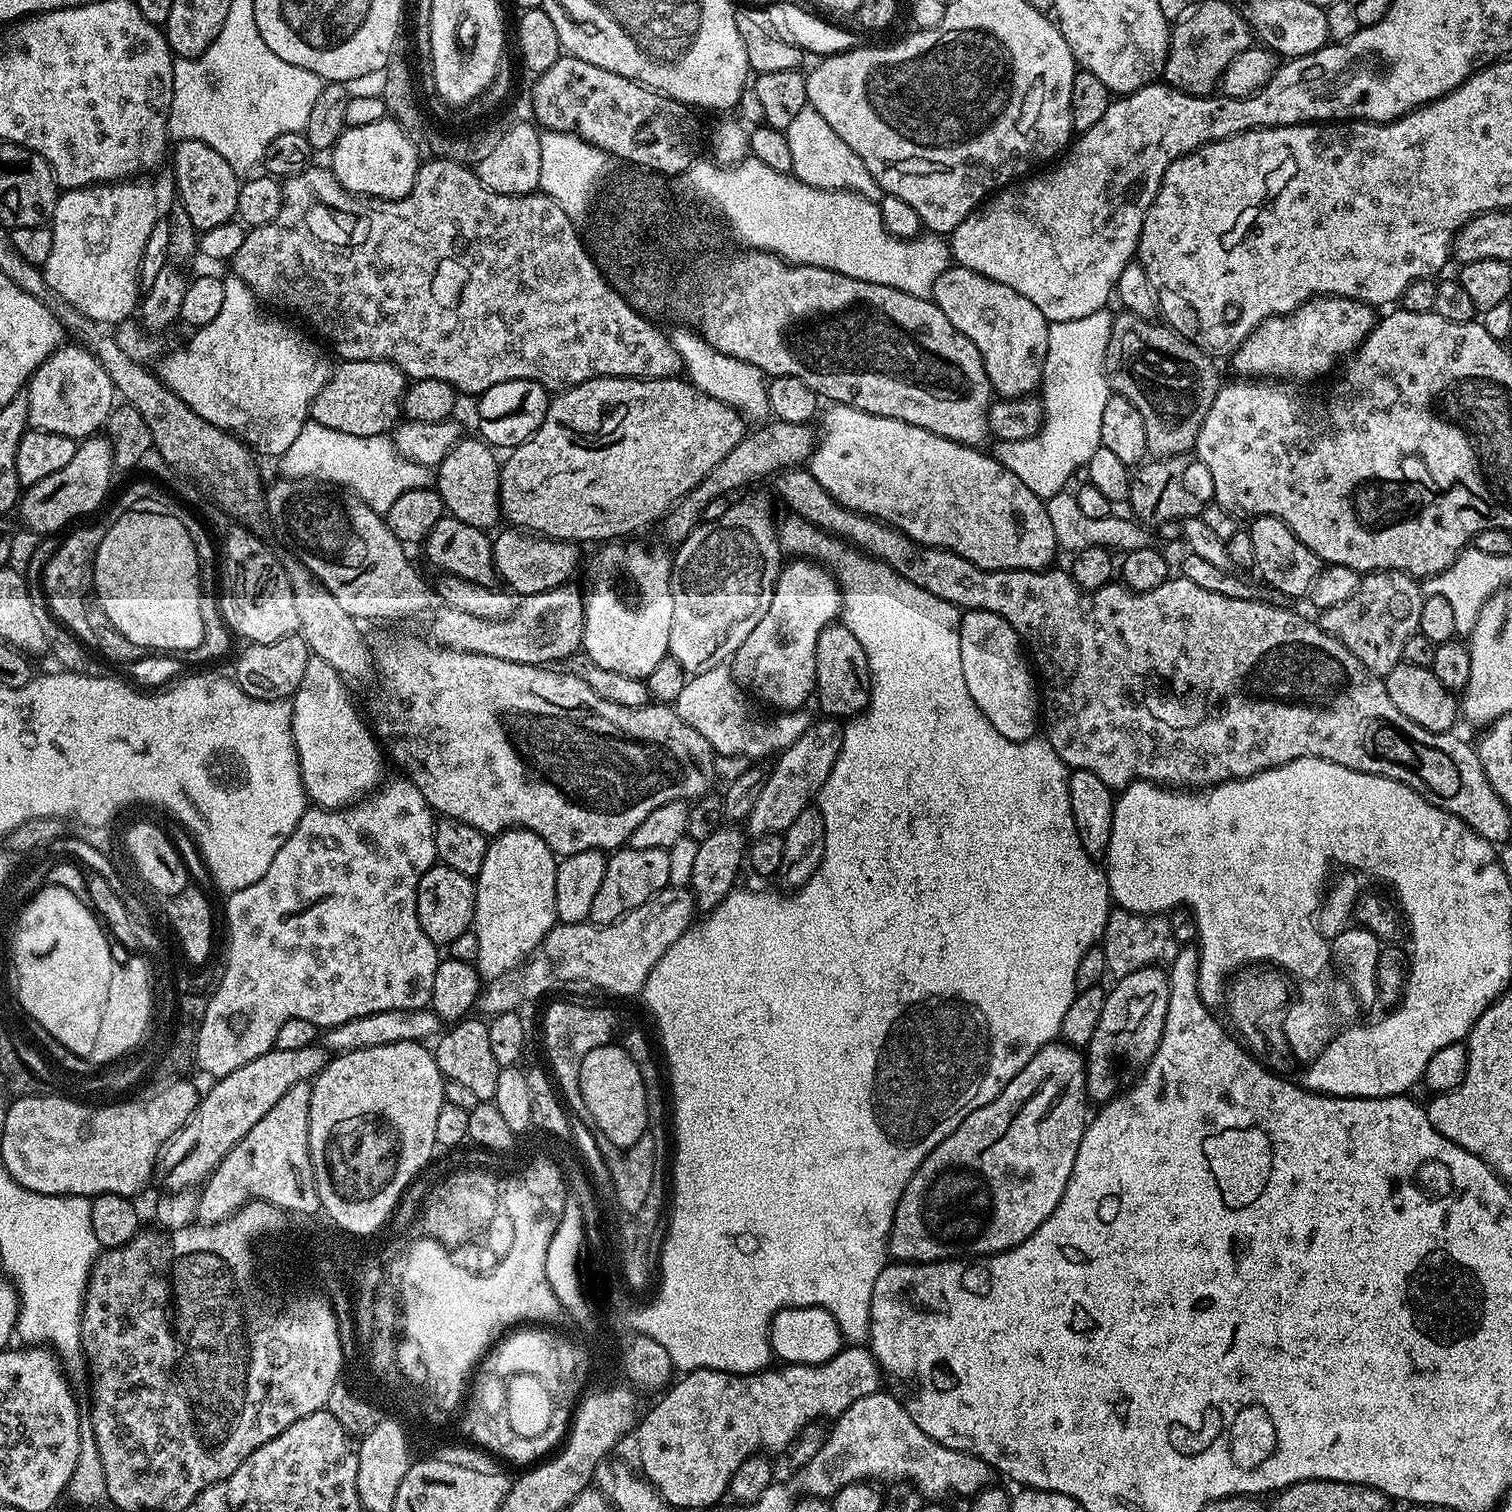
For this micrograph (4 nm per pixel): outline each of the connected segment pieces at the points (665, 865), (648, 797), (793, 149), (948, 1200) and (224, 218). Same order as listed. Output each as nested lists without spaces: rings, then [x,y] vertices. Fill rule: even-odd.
[[[627,846],[613,851],[608,856],[606,878],[602,878],[602,887],[594,898],[594,906],[590,906],[588,920],[601,926],[615,924],[627,912],[632,912],[638,906],[646,903],[651,896],[658,895],[662,889],[669,887],[668,879],[670,858],[665,849],[634,850]]]
[[[388,632],[374,644],[375,675],[378,681],[380,680],[381,688],[380,697],[376,700],[374,732],[386,749],[387,755],[391,759],[393,756],[397,766],[404,768],[403,775],[411,780],[414,786],[418,786],[418,790],[422,790],[422,798],[426,798],[433,813],[458,818],[458,822],[466,822],[466,826],[482,830],[489,838],[507,832],[510,828],[525,828],[538,834],[538,838],[542,838],[542,842],[546,842],[546,846],[550,846],[550,850],[556,853],[557,857],[563,858],[578,854],[582,850],[619,849],[627,845],[630,834],[634,834],[634,826],[638,826],[651,812],[658,810],[658,806],[666,806],[666,802],[675,800],[695,802],[713,791],[717,753],[712,751],[710,742],[706,742],[706,738],[702,738],[702,734],[694,730],[694,726],[686,726],[686,722],[678,718],[675,707],[659,702],[649,702],[642,708],[618,706],[594,694],[594,690],[590,690],[590,686],[586,686],[586,682],[582,682],[582,678],[577,676],[575,671],[555,672],[557,669],[552,666],[506,662],[506,658],[459,652],[453,648],[433,646],[425,640]]]
[[[806,107],[800,111],[790,122],[786,129],[790,142],[790,155],[794,166],[791,174],[812,187],[821,188],[824,191],[854,192],[864,196],[868,200],[879,202],[884,199],[885,192],[880,189],[878,182],[874,182],[874,176],[870,170],[866,170],[866,162],[834,134],[834,129],[826,123],[826,118],[818,114],[818,110]]]
[[[1053,1042],[1042,1046],[1038,1050],[1038,1054],[1034,1054],[1034,1058],[1030,1058],[1030,1062],[1026,1062],[1026,1066],[1022,1066],[1019,1074],[1000,1091],[998,1098],[994,1098],[990,1102],[986,1102],[986,1106],[978,1106],[978,1110],[966,1114],[966,1118],[962,1118],[958,1130],[954,1130],[946,1138],[942,1138],[942,1142],[938,1142],[938,1146],[934,1146],[934,1150],[930,1150],[930,1154],[926,1154],[926,1158],[918,1166],[918,1170],[914,1170],[910,1182],[906,1182],[906,1190],[894,1210],[894,1222],[890,1226],[888,1235],[888,1254],[893,1261],[905,1264],[931,1264],[933,1260],[994,1256],[998,1252],[1005,1252],[1026,1242],[1026,1238],[1030,1238],[1030,1234],[1034,1234],[1034,1230],[1038,1230],[1038,1226],[1042,1226],[1042,1222],[1046,1222],[1046,1218],[1050,1218],[1050,1214],[1054,1214],[1054,1210],[1066,1190],[1066,1182],[1070,1182],[1070,1174],[1074,1170],[1074,1158],[1078,1158],[1078,1146],[1082,1142],[1082,1134],[1090,1123],[1090,1111],[1088,1112],[1090,1101],[1086,1088],[1086,1074],[1084,1073],[1085,1063],[1085,1053],[1079,1047],[1063,1042]]]
[[[181,140],[175,148],[170,156],[170,164],[172,160],[172,172],[176,175],[180,200],[184,203],[184,212],[188,215],[189,222],[200,234],[206,230],[214,230],[214,226],[229,223],[238,213],[241,177],[230,166],[230,162],[226,162],[226,158],[222,158],[222,154],[214,150],[214,146],[206,146],[206,142]]]

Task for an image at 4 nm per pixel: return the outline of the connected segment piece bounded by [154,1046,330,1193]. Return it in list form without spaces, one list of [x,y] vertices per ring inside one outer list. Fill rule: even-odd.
[[[320,1046],[302,1050],[273,1048],[262,1054],[262,1058],[254,1058],[254,1062],[246,1062],[246,1066],[238,1066],[238,1070],[219,1077],[213,1083],[216,1085],[205,1096],[203,1093],[199,1097],[190,1118],[161,1151],[154,1173],[158,1184],[160,1180],[164,1187],[162,1189],[169,1193],[203,1185],[222,1158],[230,1154],[230,1150],[234,1150],[234,1146],[242,1142],[242,1138],[246,1138],[246,1134],[250,1134],[256,1123],[274,1107],[274,1102],[278,1102],[278,1098],[282,1098],[290,1086],[315,1078],[329,1059],[329,1053]]]

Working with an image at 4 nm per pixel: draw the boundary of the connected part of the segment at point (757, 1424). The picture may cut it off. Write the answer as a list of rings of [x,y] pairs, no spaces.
[[[868,1346],[841,1347],[836,1355],[821,1364],[785,1363],[780,1366],[784,1368],[776,1367],[747,1376],[740,1376],[737,1372],[696,1368],[693,1372],[683,1373],[661,1395],[665,1396],[645,1416],[643,1413],[639,1417],[634,1429],[636,1456],[640,1459],[639,1471],[667,1504],[673,1504],[677,1510],[684,1510],[708,1508],[718,1503],[728,1492],[728,1483],[730,1478],[734,1478],[734,1470],[738,1470],[746,1458],[760,1453],[773,1454],[790,1447],[792,1439],[807,1424],[823,1416],[840,1416],[855,1400],[879,1392],[882,1388],[880,1364]]]

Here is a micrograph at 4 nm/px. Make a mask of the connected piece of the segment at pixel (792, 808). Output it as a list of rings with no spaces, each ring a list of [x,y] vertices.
[[[820,718],[820,721],[809,723],[806,734],[798,738],[785,752],[779,753],[771,765],[766,786],[762,786],[762,794],[758,794],[758,802],[754,802],[754,810],[750,810],[746,821],[746,832],[749,837],[765,836],[775,832],[783,833],[817,799],[820,788],[830,778],[830,770],[834,770],[834,762],[840,753],[842,738],[841,725],[832,718]]]

